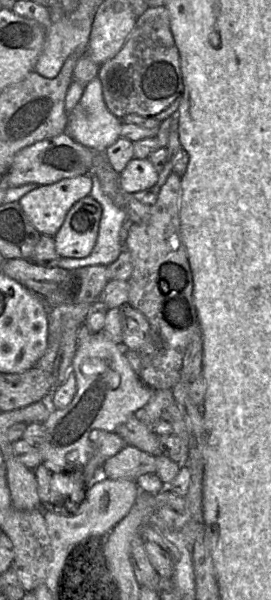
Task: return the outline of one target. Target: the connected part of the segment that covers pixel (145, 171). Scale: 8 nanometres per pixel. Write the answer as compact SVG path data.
M133 158L119 174L119 184L123 191L134 194L153 187L158 178L159 174L148 158Z

